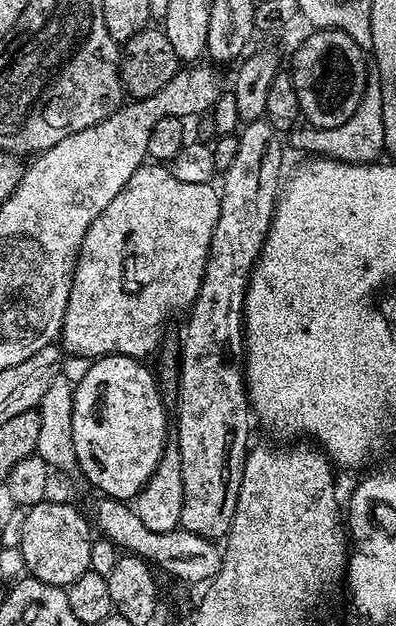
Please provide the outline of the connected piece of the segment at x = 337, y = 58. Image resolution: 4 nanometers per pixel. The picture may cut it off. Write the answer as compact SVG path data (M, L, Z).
M333 28L313 30L306 42L291 53L290 75L298 93L300 114L312 123L309 125L313 129L342 126L342 122L358 110L358 102L364 97L364 85L370 79L370 73L364 69L364 56L365 49L359 48L350 34Z

